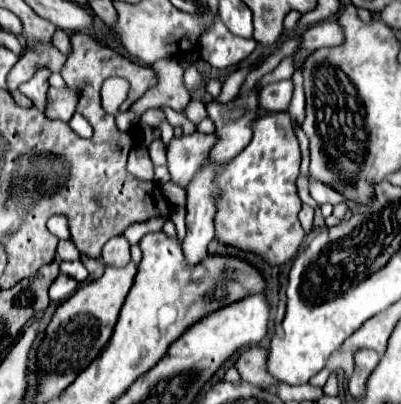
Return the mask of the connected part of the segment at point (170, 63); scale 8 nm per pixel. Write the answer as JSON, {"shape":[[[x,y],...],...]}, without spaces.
{"shape":[[[177,56],[157,60],[153,64],[153,68],[159,76],[159,84],[155,88],[151,88],[143,98],[139,98],[125,114],[123,112],[117,114],[117,124],[123,130],[129,130],[133,124],[137,124],[141,114],[151,106],[169,106],[173,110],[183,110],[187,106],[187,102],[191,100],[191,96],[183,84],[185,70]]]}

